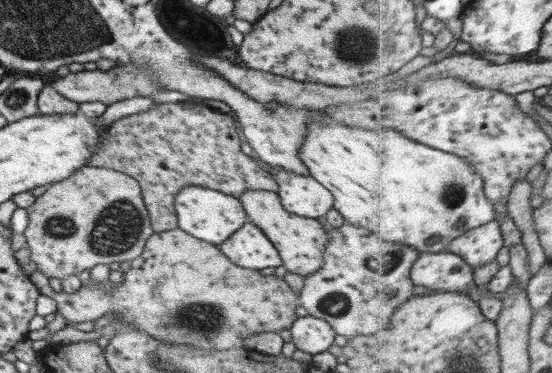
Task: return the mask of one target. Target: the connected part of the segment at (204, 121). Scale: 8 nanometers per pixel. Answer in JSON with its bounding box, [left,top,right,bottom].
[86,101,278,233]

